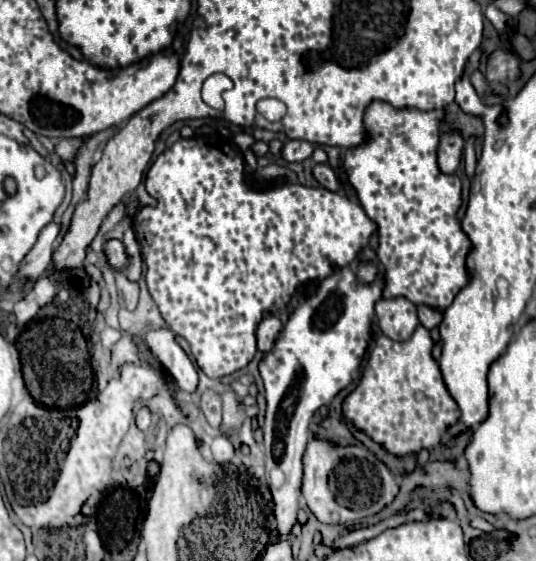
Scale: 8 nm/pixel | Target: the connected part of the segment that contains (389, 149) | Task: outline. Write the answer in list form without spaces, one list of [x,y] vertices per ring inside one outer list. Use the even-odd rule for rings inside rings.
[[[372,102],[366,108],[366,114],[364,114],[364,126],[366,126],[366,130],[370,134],[370,140],[366,144],[358,146],[358,148],[346,150],[346,154],[344,154],[344,168],[348,170],[348,180],[354,186],[364,212],[378,226],[378,250],[376,250],[376,254],[378,254],[378,262],[382,264],[382,270],[384,270],[384,292],[382,292],[382,298],[404,296],[406,300],[410,300],[414,304],[426,302],[426,306],[436,308],[440,312],[444,312],[454,302],[456,294],[470,282],[470,272],[466,268],[466,258],[472,252],[472,242],[468,242],[468,234],[464,234],[464,230],[460,226],[460,220],[458,220],[458,210],[462,206],[462,182],[460,182],[458,176],[450,176],[450,174],[440,172],[438,170],[438,164],[436,164],[436,146],[438,146],[438,138],[440,138],[438,124],[440,124],[442,116],[444,116],[442,110],[430,110],[430,112],[420,112],[420,110],[394,110],[386,102]]]

